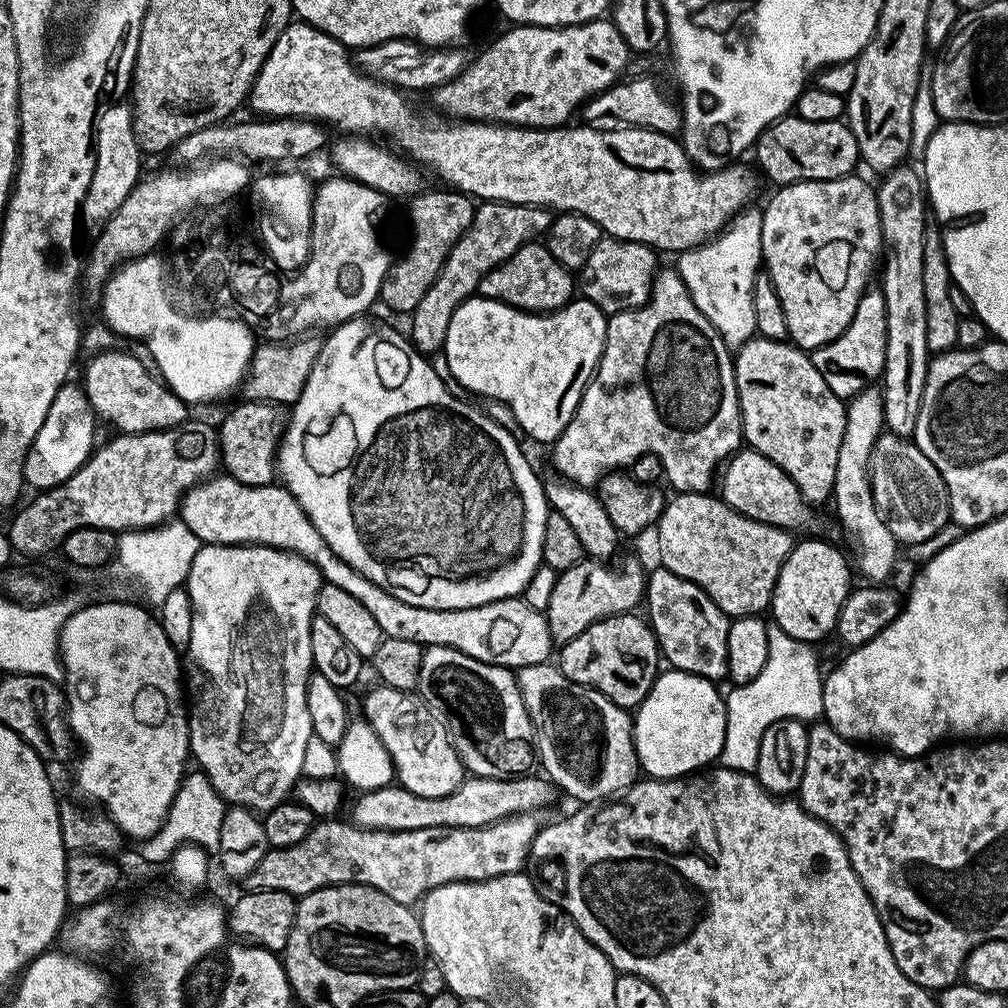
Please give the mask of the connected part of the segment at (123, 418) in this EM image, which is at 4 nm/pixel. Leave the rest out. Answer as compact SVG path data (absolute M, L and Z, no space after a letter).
M118 351L95 353L84 368L82 387L93 413L101 416L106 423L113 424L117 428L115 431L120 434L161 432L185 423L190 416L189 405L173 394L167 384L157 379L147 363L144 365L138 357Z

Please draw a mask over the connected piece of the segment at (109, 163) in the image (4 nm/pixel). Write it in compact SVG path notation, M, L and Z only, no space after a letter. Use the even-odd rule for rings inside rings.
M121 102L106 110L98 125L97 161L94 167L94 178L90 178L90 190L86 190L86 198L82 198L80 207L80 224L91 234L99 234L101 230L118 214L122 202L130 198L137 184L142 179L140 159L142 153L136 135L132 110L127 103Z

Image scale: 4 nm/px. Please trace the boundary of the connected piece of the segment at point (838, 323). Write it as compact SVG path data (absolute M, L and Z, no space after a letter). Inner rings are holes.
M858 175L786 184L777 187L772 201L763 205L762 264L774 282L774 290L778 290L782 310L786 310L791 343L798 348L815 350L838 338L842 330L850 326L854 310L858 310L858 302L873 283L884 251L882 222L878 214L876 188Z

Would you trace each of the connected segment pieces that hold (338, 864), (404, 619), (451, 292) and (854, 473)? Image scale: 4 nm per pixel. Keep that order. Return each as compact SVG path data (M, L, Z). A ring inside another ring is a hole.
M523 812L517 816L508 816L505 820L499 820L486 826L478 826L477 828L431 828L430 830L398 830L397 832L391 832L390 830L366 830L365 828L359 828L358 825L351 822L343 824L340 818L324 818L319 822L313 823L310 834L306 834L306 838L302 838L302 842L298 842L297 845L286 846L285 848L269 848L268 853L262 858L262 862L258 862L258 866L254 866L254 870L242 881L242 884L245 889L253 892L285 892L297 898L310 894L319 888L326 888L329 884L361 884L367 888L378 890L390 898L394 898L394 902L416 906L419 905L420 901L424 899L424 896L430 890L434 890L443 884L466 882L467 880L489 880L490 878L505 876L506 874L524 872L532 855L532 843L542 827L542 820L539 820L540 818L535 812Z
M217 474L201 484L195 484L184 495L178 516L204 544L261 544L306 557L327 583L339 586L346 590L346 594L358 598L358 602L362 602L366 611L376 619L378 626L382 626L387 638L403 638L406 642L418 642L430 648L446 646L478 662L513 670L543 664L554 652L547 615L534 610L523 598L470 606L466 610L430 610L426 606L410 606L410 602L394 598L394 594L382 590L382 586L370 582L370 578L334 554L302 506L279 483L246 486L232 476Z
M500 200L477 203L476 213L466 234L458 238L438 278L434 278L434 286L426 290L422 302L418 302L416 309L410 313L412 347L421 354L439 353L446 342L446 330L450 330L450 318L454 318L454 310L458 310L464 300L477 295L482 278L486 278L490 270L500 267L524 244L531 244L543 237L553 219L549 209L539 208L536 204L504 204Z
M869 386L863 392L847 401L848 417L846 418L846 434L842 434L842 450L838 450L838 470L834 474L831 503L836 503L836 516L844 527L846 535L852 539L856 547L854 568L865 576L868 582L884 582L896 564L896 548L898 542L894 534L886 526L886 522L878 514L874 506L872 483L868 477L870 454L874 450L874 442L885 431L884 403L880 397L880 389Z

